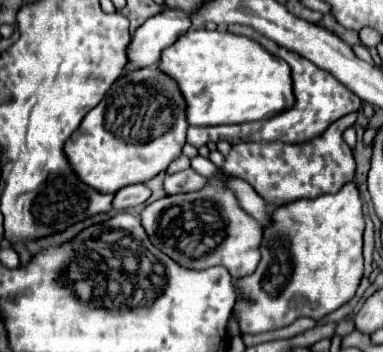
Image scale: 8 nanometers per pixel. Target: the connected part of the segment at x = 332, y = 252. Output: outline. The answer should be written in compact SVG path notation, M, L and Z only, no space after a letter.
M347 183L335 195L323 195L319 199L299 199L287 207L273 209L275 223L265 227L263 247L261 247L261 263L253 275L235 281L235 291L243 299L237 301L235 313L239 319L239 327L243 333L265 333L273 329L281 329L291 325L299 317L321 319L331 311L339 309L347 303L363 277L363 211L361 197L353 183Z

